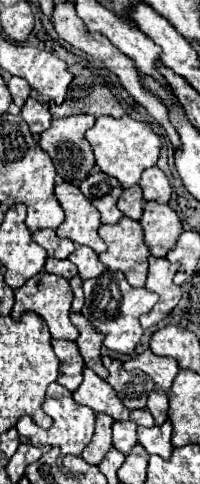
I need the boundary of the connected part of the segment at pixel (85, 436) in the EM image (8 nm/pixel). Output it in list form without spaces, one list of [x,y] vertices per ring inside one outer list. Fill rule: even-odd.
[[[52,382],[46,390],[46,398],[44,398],[44,404],[42,404],[44,412],[48,416],[52,416],[54,424],[44,430],[40,426],[36,426],[28,416],[22,416],[16,424],[16,430],[20,434],[20,440],[24,444],[32,444],[32,446],[60,446],[60,458],[64,458],[66,454],[74,454],[74,456],[80,456],[82,450],[90,444],[92,436],[94,436],[94,412],[88,408],[88,406],[80,406],[74,402],[72,398],[72,392],[66,390],[64,386]]]

